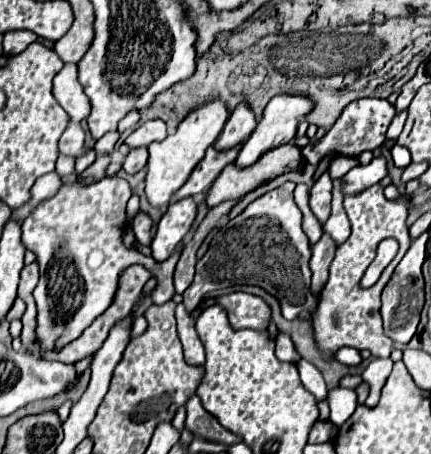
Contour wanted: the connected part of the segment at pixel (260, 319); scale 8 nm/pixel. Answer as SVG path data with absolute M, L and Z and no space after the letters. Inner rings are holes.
M229 293L223 297L217 297L217 303L227 309L229 321L237 329L267 329L271 321L269 305L255 295L249 293Z

